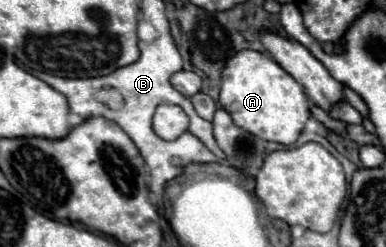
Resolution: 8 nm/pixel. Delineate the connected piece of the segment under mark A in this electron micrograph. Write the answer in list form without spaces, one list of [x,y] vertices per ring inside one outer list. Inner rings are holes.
[[[244,49],[226,61],[222,71],[220,105],[232,117],[232,121],[264,141],[276,141],[282,145],[296,143],[304,123],[310,117],[310,101],[304,87],[294,81],[272,57],[264,53]]]

